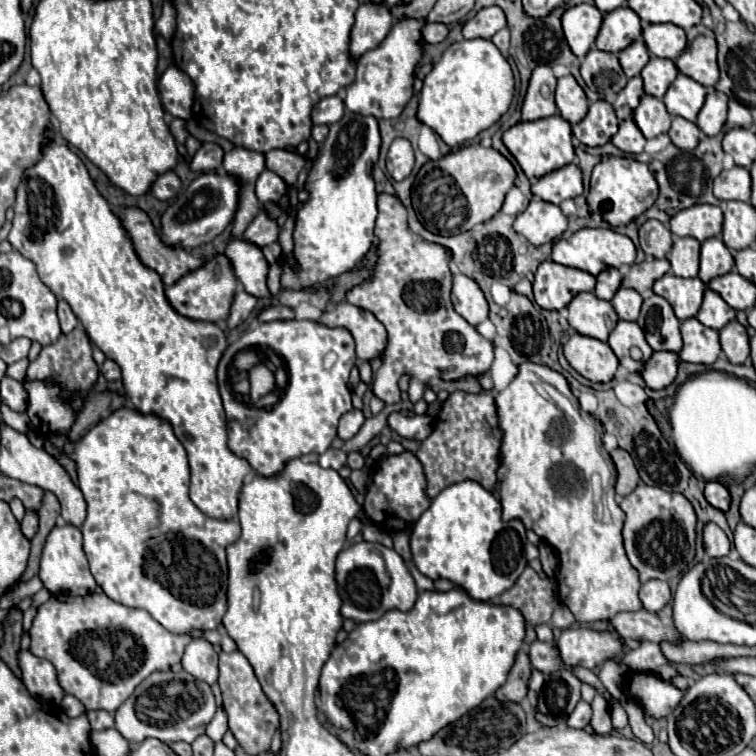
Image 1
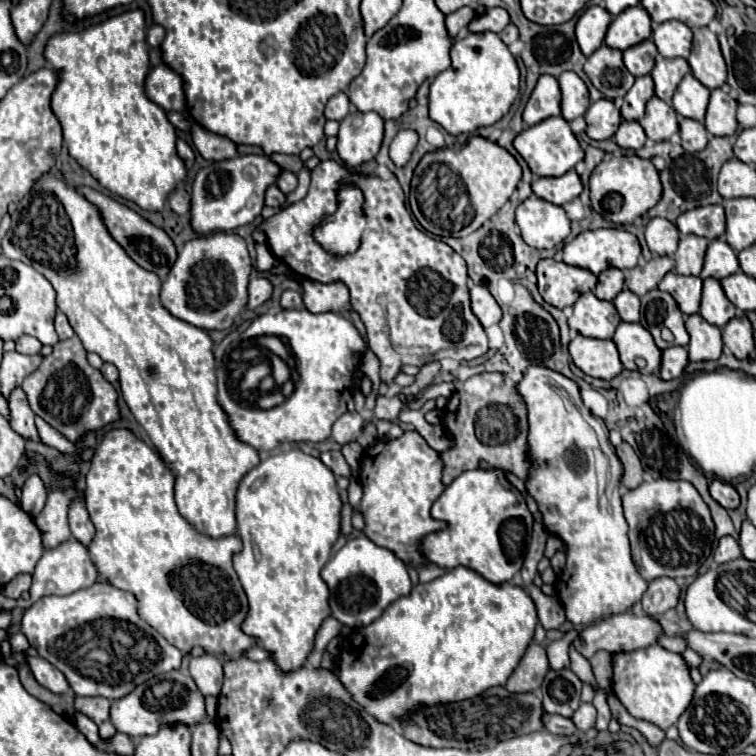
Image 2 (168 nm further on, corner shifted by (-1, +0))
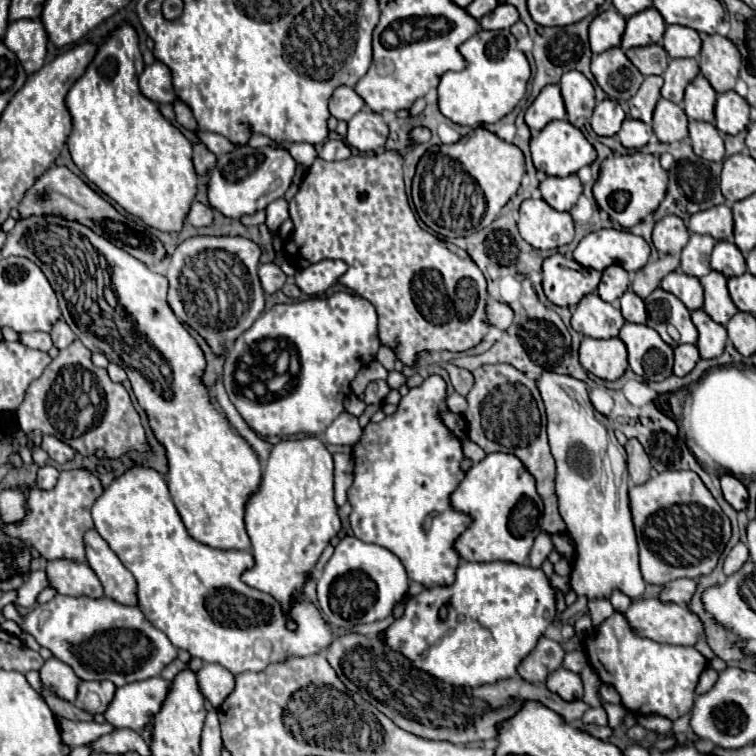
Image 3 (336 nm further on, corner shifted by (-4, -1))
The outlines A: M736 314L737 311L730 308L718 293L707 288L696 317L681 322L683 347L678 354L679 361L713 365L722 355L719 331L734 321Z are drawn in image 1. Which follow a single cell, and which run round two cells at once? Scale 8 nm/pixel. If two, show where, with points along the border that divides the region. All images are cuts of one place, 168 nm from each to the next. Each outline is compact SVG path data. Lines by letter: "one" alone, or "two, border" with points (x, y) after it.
A: two, border (694, 317), (705, 326), (714, 328), (718, 332)

